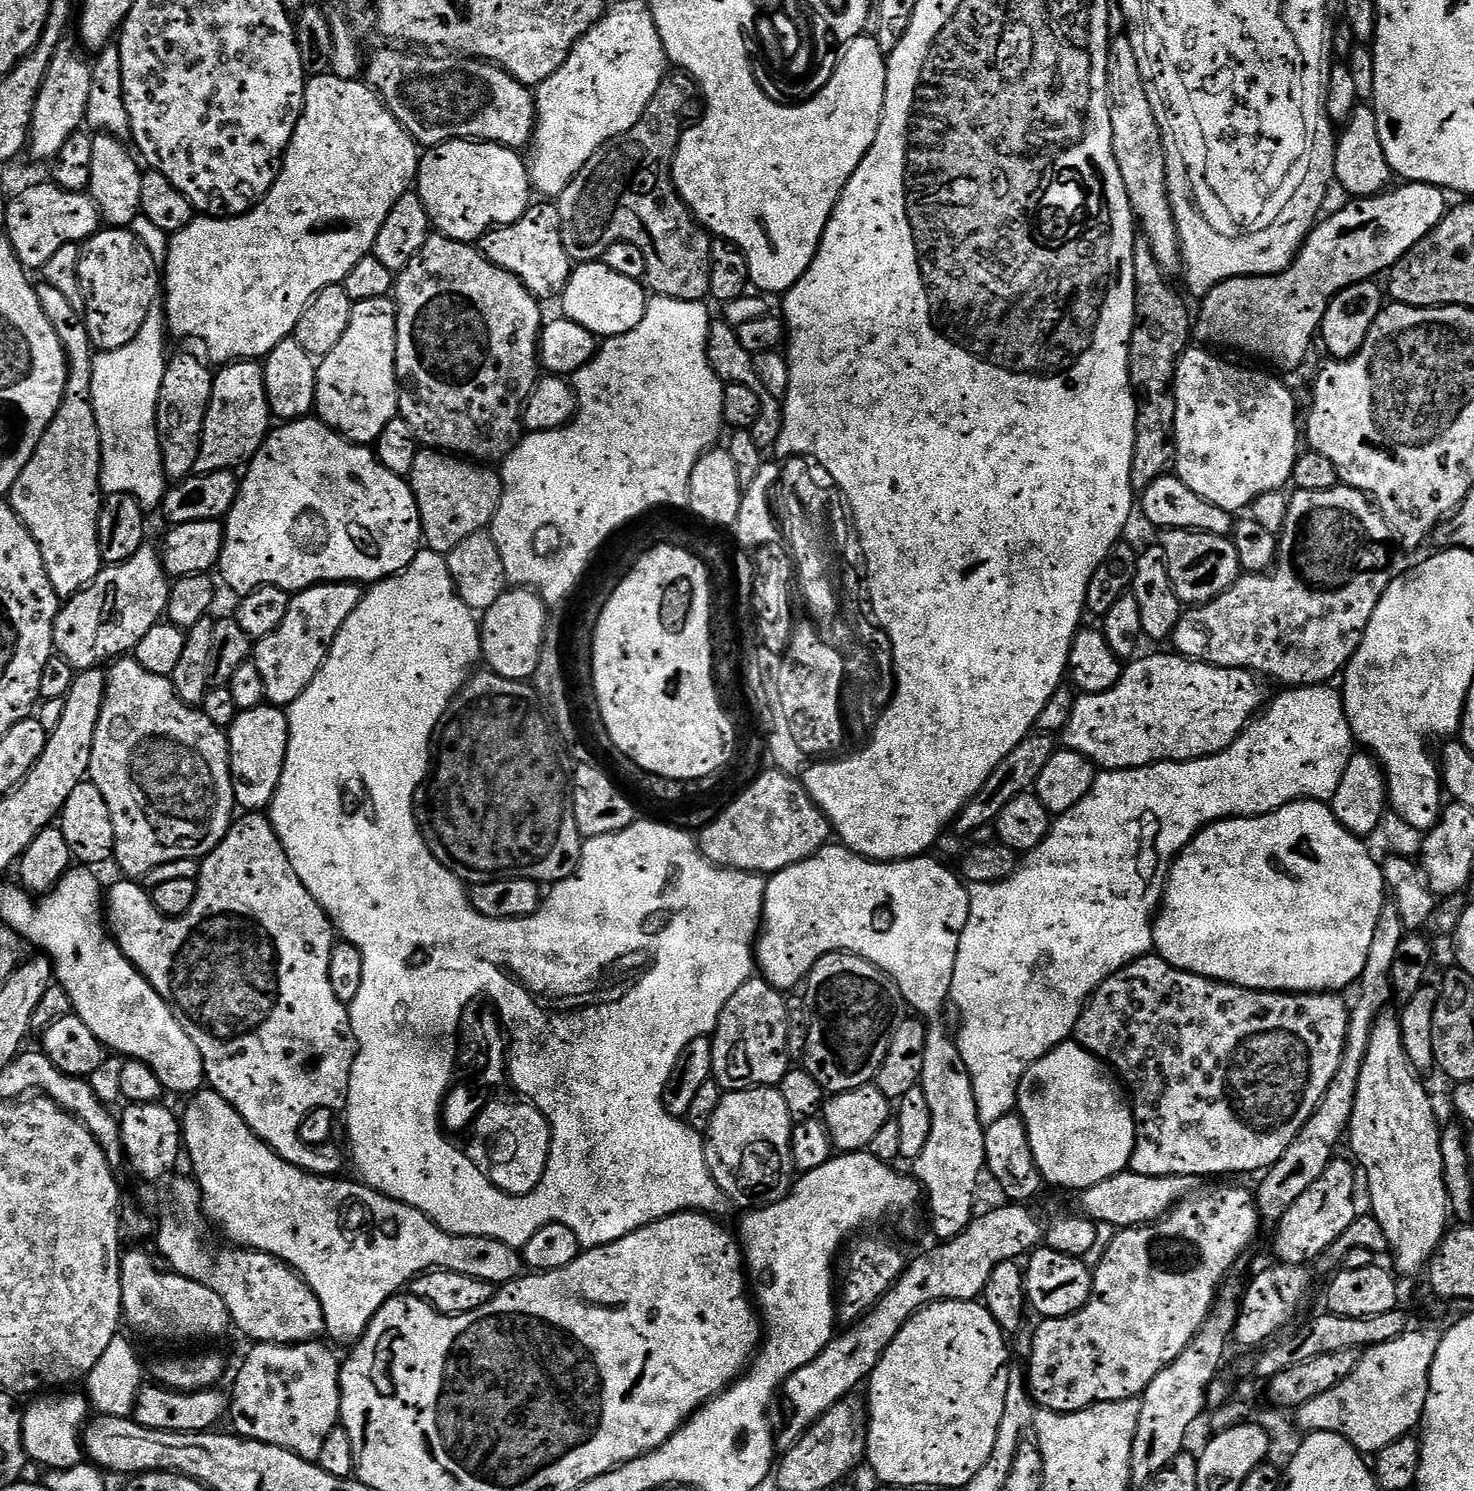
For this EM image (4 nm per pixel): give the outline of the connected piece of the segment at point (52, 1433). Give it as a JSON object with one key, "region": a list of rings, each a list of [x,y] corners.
{"region":[[[74,1390],[50,1392],[37,1397],[23,1413],[23,1442],[24,1450],[33,1463],[40,1463],[50,1470],[72,1468],[81,1463],[84,1456],[82,1433],[90,1416],[90,1405],[87,1397],[76,1394]]]}

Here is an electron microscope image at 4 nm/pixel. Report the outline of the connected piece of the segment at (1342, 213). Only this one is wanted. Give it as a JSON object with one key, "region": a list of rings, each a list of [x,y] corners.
{"region":[[[1404,182],[1399,186],[1401,188],[1393,187],[1378,196],[1349,199],[1349,204],[1342,205],[1328,217],[1325,215],[1308,233],[1296,259],[1285,272],[1277,276],[1239,276],[1211,288],[1199,301],[1200,317],[1197,315],[1194,320],[1195,339],[1197,336],[1200,339],[1197,341],[1204,346],[1221,344],[1224,348],[1237,348],[1240,352],[1261,356],[1280,368],[1298,367],[1307,358],[1312,339],[1317,339],[1320,323],[1333,298],[1346,290],[1346,286],[1372,280],[1379,272],[1384,274],[1391,270],[1415,244],[1438,227],[1450,207],[1449,201],[1444,201],[1445,193],[1433,184]]]}

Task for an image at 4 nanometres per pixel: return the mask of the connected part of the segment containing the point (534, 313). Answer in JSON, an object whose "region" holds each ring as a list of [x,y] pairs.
{"region":[[[430,234],[426,238],[426,242],[422,246],[422,250],[418,250],[418,254],[414,254],[414,258],[410,258],[410,262],[403,268],[394,280],[394,299],[396,302],[396,382],[398,385],[398,414],[406,422],[410,422],[414,434],[420,440],[421,445],[437,449],[441,452],[449,454],[459,454],[464,458],[471,458],[476,462],[492,462],[488,460],[503,461],[504,457],[512,453],[517,444],[522,439],[522,421],[524,418],[524,404],[528,401],[528,395],[532,392],[532,387],[538,379],[538,365],[540,362],[540,330],[546,323],[546,316],[540,313],[542,308],[541,301],[530,294],[530,290],[526,290],[526,286],[522,286],[522,282],[518,278],[514,278],[514,274],[510,274],[506,270],[502,270],[498,266],[494,266],[494,262],[490,262],[480,252],[479,247],[473,246],[471,243],[463,240],[451,240],[449,236],[439,234]]]}

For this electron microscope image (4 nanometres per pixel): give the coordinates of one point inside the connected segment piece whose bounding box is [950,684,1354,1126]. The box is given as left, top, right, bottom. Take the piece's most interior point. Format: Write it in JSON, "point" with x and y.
{"point":[1036,946]}

